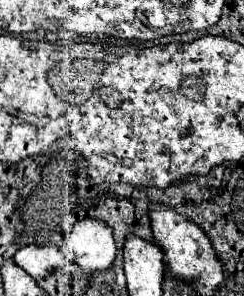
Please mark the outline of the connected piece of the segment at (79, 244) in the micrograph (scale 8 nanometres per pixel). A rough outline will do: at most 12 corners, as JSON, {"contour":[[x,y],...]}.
{"contour":[[79,219],[67,239],[91,277],[113,265],[113,229]]}

